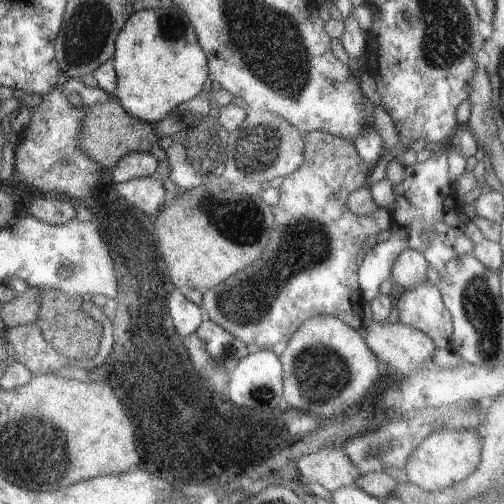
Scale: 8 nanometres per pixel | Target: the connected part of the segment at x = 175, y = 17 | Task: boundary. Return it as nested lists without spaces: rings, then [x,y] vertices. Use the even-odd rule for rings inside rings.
[[[175,5],[169,8],[143,9],[132,14],[116,38],[112,60],[117,77],[112,99],[118,102],[124,112],[128,112],[132,118],[148,124],[160,122],[176,106],[196,98],[202,93],[204,83],[209,78],[208,60],[204,50],[199,46],[196,32],[188,16]]]

